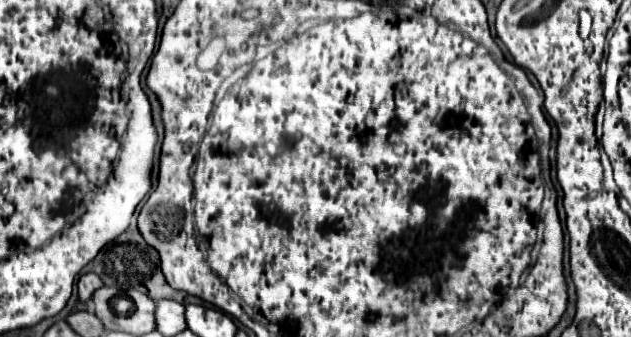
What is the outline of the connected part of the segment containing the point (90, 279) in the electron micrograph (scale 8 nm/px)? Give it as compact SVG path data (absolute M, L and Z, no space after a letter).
M85 273L85 275L81 275L81 279L77 283L77 287L79 287L79 299L81 301L89 301L91 293L95 289L99 289L101 285L103 285L103 281L101 281L101 277L97 273Z

